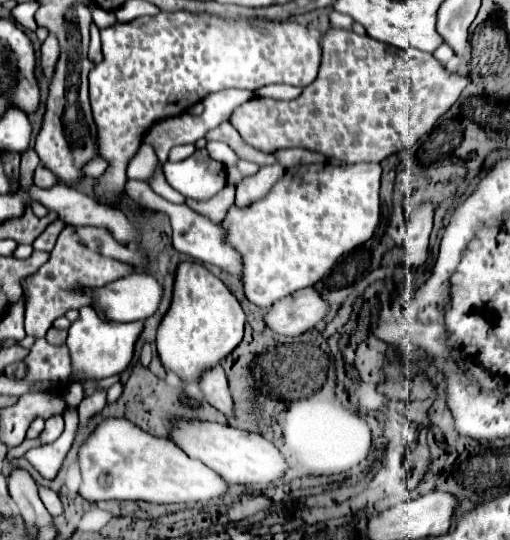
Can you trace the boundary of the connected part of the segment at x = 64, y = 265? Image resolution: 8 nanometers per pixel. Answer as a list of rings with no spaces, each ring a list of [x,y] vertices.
[[[66,225],[66,229],[60,233],[56,247],[50,251],[50,259],[32,275],[22,281],[22,287],[26,291],[26,331],[32,337],[44,337],[46,331],[52,327],[52,321],[58,317],[64,317],[70,309],[80,309],[84,305],[90,305],[92,299],[88,295],[82,295],[80,287],[102,287],[106,283],[112,283],[114,279],[120,279],[124,275],[130,275],[132,269],[126,263],[108,259],[100,255],[96,249],[82,247],[74,239],[74,227]]]

